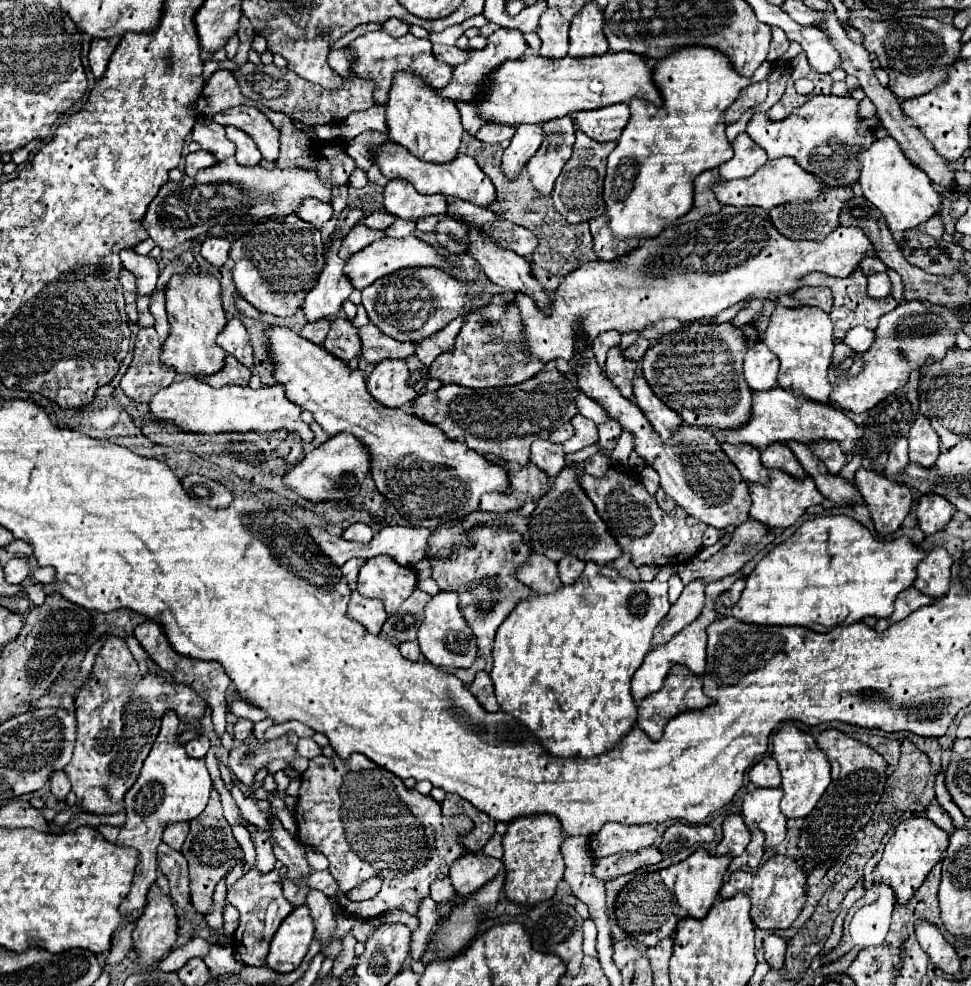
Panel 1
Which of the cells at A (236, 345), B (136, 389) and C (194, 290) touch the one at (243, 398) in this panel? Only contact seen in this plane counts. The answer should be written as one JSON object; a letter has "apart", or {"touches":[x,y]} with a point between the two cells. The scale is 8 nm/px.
{"A":"apart","B":{"touches":[161,388]},"C":{"touches":[191,375]}}

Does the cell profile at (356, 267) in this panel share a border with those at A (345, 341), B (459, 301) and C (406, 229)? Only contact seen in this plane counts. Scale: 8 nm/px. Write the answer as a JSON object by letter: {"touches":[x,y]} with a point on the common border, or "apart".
{"A":"apart","B":{"touches":[408,267]},"C":{"touches":[398,238]}}

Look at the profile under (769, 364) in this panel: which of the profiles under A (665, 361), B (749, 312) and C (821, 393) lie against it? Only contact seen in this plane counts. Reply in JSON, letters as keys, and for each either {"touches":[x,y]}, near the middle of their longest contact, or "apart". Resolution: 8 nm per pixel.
{"A":{"touches":[742,366]},"B":"apart","C":{"touches":[777,359]}}

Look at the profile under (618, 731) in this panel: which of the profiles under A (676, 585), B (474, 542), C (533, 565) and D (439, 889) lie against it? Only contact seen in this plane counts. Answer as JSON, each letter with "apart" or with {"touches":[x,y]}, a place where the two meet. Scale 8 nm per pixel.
{"A":{"touches":[668,587]},"B":{"touches":[504,619]},"C":{"touches":[547,593]},"D":"apart"}

